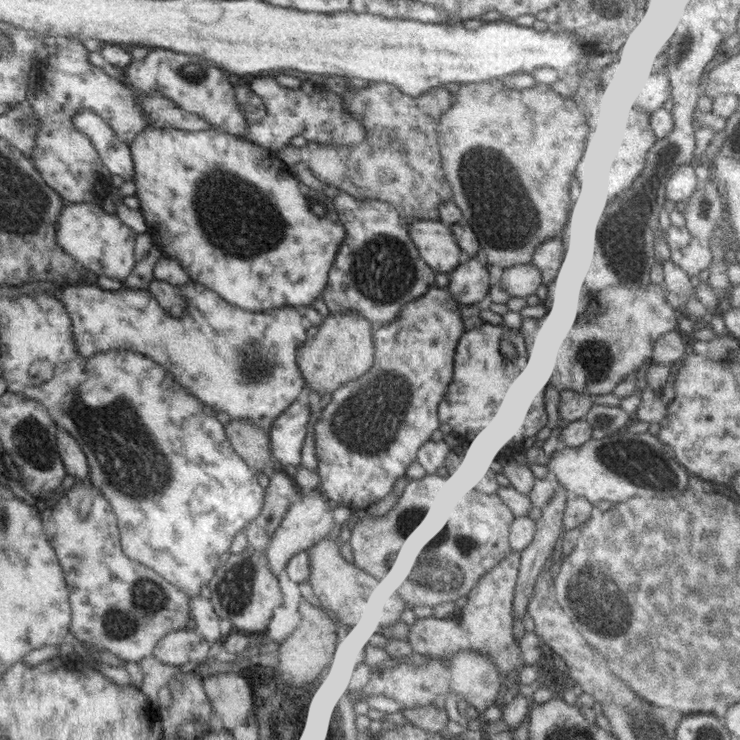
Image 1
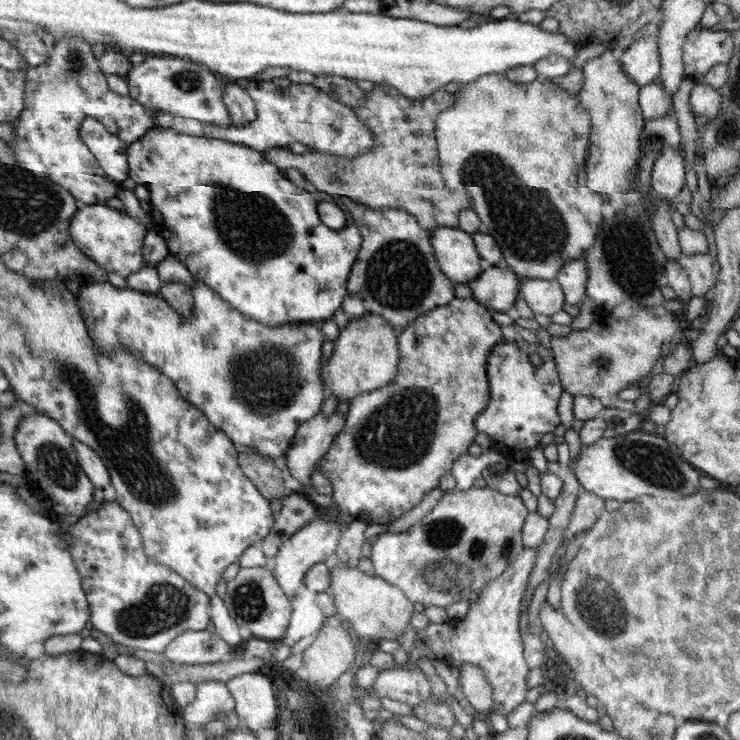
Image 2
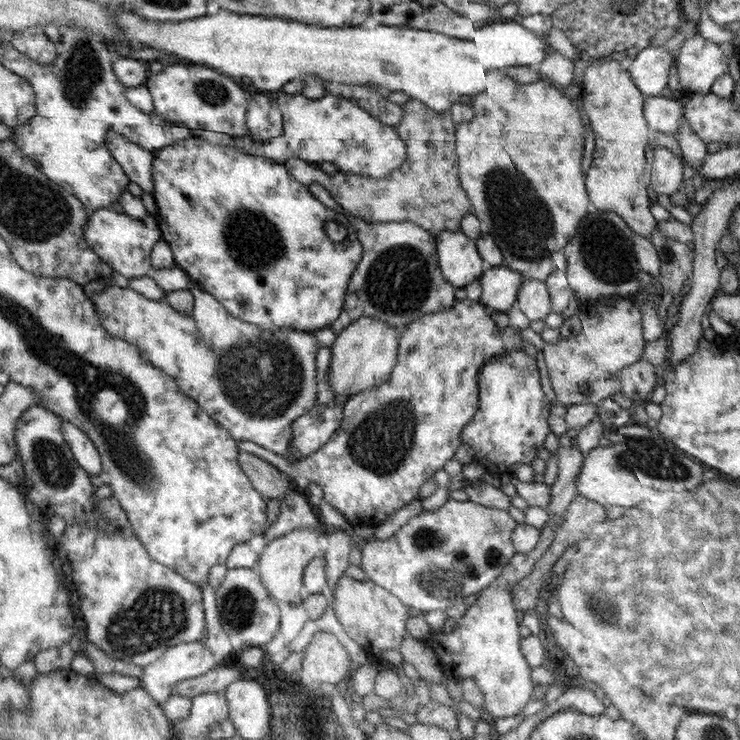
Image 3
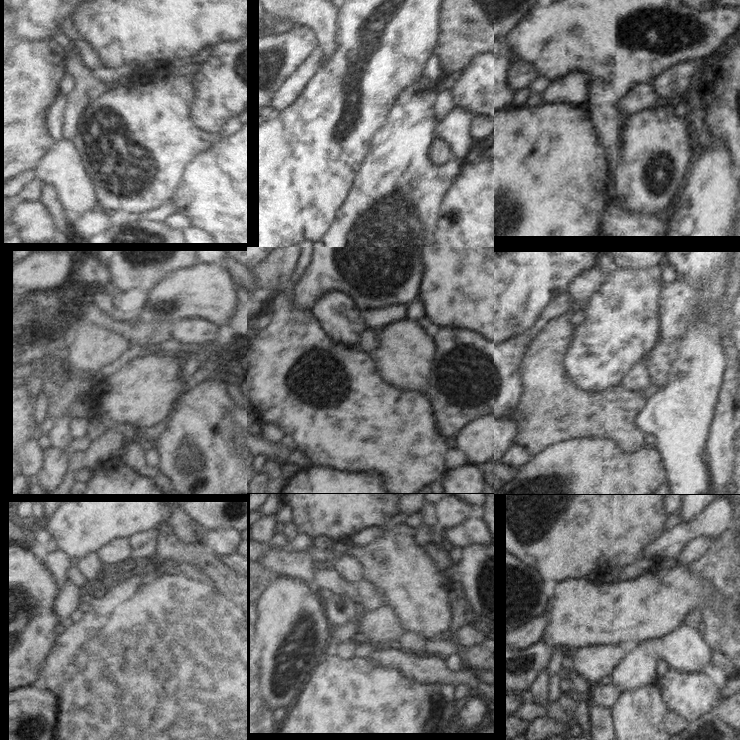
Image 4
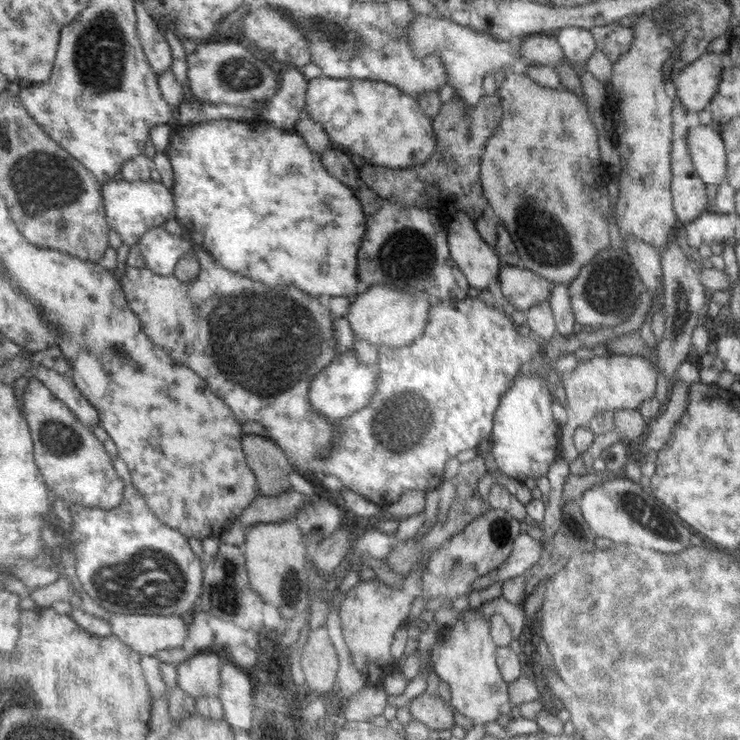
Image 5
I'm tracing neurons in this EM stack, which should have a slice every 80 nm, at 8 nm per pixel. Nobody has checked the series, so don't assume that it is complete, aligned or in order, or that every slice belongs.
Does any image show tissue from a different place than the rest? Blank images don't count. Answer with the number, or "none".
none

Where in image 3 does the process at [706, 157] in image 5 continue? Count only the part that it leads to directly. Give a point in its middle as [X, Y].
[663, 115]

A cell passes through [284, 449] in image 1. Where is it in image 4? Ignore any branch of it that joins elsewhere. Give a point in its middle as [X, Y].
[339, 317]

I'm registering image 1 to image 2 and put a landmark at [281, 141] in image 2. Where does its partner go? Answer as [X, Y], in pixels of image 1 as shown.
[289, 139]

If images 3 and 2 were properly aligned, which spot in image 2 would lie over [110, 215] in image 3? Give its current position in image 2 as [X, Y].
[105, 210]

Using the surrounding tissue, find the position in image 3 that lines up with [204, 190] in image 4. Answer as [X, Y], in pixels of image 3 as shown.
[185, 544]

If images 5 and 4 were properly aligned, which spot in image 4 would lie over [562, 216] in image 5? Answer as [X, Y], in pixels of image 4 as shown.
[553, 531]

